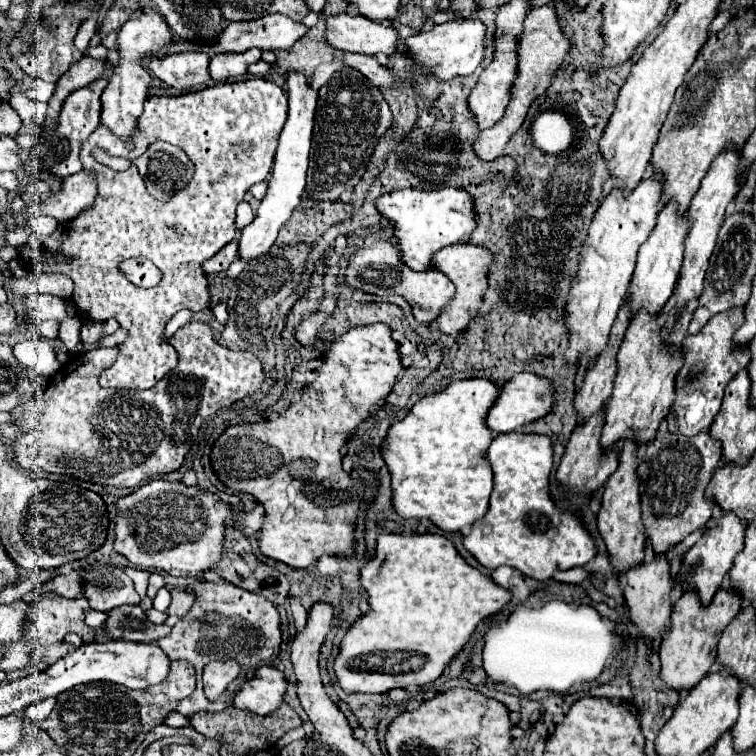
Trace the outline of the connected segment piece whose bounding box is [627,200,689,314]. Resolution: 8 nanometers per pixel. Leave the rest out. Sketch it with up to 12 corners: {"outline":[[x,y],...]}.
{"outline":[[675,200],[659,212],[633,272],[633,314],[657,312],[677,284],[689,232]]}

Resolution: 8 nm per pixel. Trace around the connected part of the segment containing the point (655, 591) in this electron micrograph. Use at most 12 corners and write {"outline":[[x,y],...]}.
{"outline":[[665,554],[627,570],[629,618],[649,642],[669,626]]}

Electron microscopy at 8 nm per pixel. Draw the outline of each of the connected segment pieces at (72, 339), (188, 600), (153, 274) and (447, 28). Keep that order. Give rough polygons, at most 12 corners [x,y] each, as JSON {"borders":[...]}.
{"borders":[[[65,317],[58,337],[75,352],[79,344],[79,320]],[[171,590],[169,618],[165,624],[177,624],[191,612],[195,594]],[[145,258],[120,264],[139,288],[157,286],[163,272]],[[451,20],[407,38],[409,54],[451,80],[485,58],[481,20]]]}

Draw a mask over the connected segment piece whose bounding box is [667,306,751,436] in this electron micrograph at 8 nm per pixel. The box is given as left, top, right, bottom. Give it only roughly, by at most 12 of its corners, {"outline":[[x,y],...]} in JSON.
{"outline":[[745,308],[683,340],[669,432],[709,430],[723,390],[749,364],[733,336]]}

